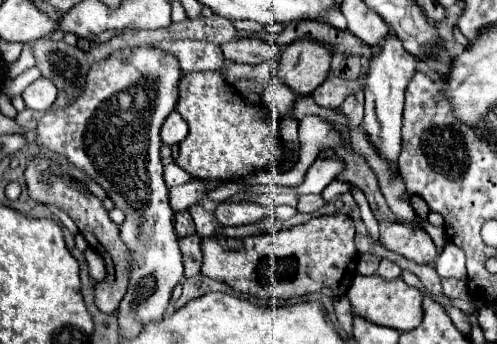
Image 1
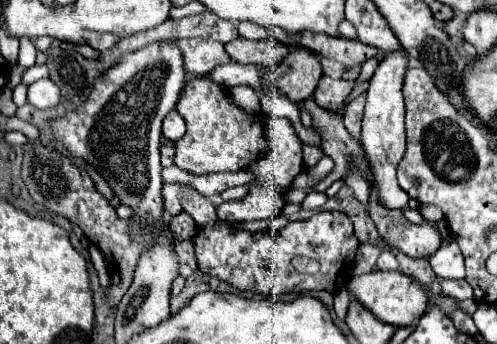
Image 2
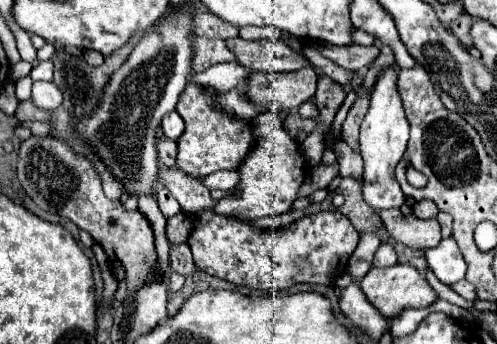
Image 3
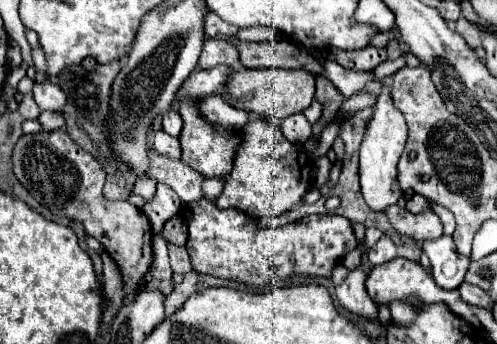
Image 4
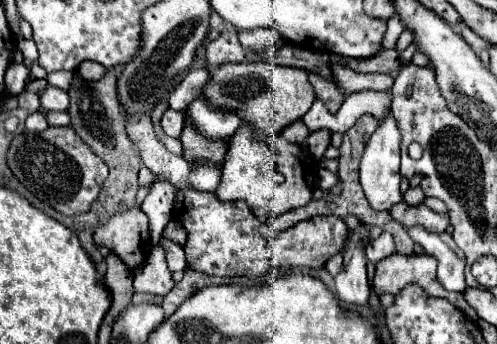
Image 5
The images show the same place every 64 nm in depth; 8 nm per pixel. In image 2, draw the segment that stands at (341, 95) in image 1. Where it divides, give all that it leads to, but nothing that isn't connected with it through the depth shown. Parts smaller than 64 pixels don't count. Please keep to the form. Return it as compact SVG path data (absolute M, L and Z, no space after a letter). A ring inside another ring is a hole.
M322 76L314 92L314 102L328 112L338 112L344 106L344 100L354 86L356 82L350 82L350 80L342 80L342 78L334 80L334 78Z

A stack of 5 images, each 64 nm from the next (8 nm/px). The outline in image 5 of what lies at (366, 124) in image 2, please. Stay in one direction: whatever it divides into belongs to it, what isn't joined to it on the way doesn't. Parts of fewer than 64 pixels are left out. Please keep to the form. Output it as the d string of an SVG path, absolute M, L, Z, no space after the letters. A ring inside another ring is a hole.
M388 114L386 120L380 122L378 130L366 144L362 164L360 164L360 184L366 192L368 204L374 210L390 210L394 204L402 200L400 190L400 132L396 128L396 120L392 120L392 114Z

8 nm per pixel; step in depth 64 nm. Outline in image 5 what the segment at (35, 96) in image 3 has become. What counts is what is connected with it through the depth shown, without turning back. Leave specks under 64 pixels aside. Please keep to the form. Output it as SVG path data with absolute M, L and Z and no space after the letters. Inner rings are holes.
M48 86L42 94L40 94L40 104L44 110L68 110L70 106L70 96L68 92L60 90L60 88L54 88L54 86Z

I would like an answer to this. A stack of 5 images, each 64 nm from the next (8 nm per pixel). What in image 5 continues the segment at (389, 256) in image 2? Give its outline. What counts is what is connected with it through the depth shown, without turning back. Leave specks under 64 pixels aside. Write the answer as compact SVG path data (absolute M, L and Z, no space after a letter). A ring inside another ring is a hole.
M382 232L376 240L370 240L368 242L368 248L366 248L366 256L372 264L380 262L382 258L394 254L394 240L392 240L392 234L390 232Z

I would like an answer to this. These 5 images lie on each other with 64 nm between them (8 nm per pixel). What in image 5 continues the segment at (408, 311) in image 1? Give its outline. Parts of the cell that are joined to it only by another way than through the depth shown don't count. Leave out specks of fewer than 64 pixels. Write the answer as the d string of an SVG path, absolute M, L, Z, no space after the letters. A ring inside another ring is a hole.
M392 254L376 264L372 290L376 294L396 294L396 292L400 292L400 288L404 288L404 284L418 282L428 294L446 298L450 304L454 304L456 308L466 312L468 318L478 320L476 312L472 312L472 308L468 306L468 302L464 300L462 294L448 292L438 282L436 266L438 264L436 264L434 256L428 256L428 254L412 254L412 256Z

